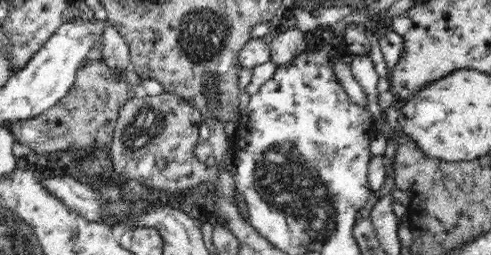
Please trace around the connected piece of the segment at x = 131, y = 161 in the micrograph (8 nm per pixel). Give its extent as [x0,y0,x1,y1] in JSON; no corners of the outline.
[110,93,218,192]

